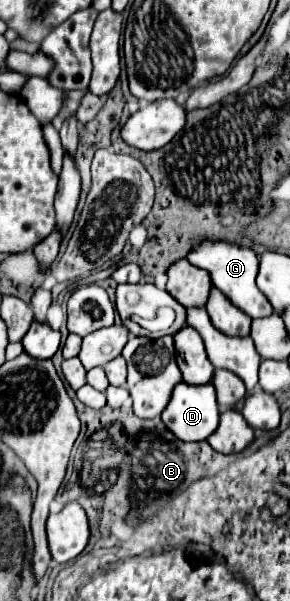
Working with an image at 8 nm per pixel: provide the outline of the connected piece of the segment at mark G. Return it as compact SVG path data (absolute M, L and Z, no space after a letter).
M202 242L188 254L188 260L202 268L208 270L212 276L212 284L232 300L236 308L240 308L244 314L248 314L252 320L256 318L266 318L272 314L272 306L264 298L264 294L256 286L256 274L258 274L258 258L250 248L242 248L236 244L226 244L226 242Z

